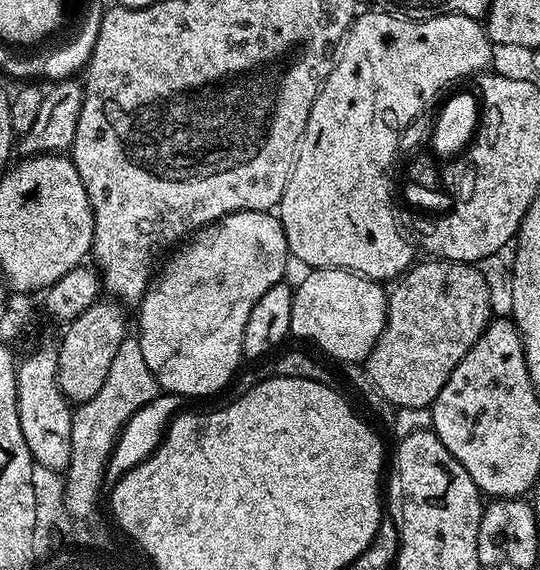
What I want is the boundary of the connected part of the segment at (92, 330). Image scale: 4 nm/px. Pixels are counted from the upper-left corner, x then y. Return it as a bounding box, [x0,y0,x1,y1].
[58,298,126,402]

